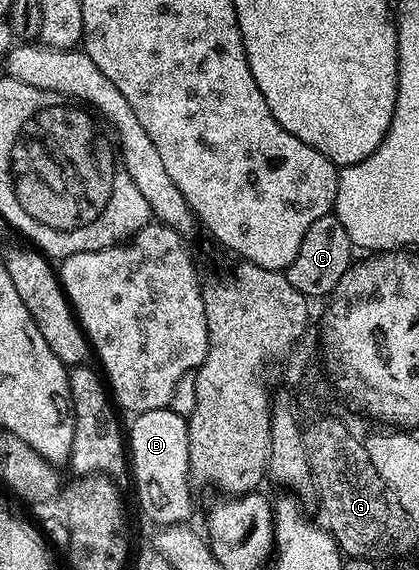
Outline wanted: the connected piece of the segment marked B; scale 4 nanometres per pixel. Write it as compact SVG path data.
M168 407L165 409L157 409L156 411L144 411L137 414L133 418L134 421L130 425L130 441L128 437L128 457L132 462L132 477L134 473L134 485L138 488L138 501L142 504L142 509L146 512L146 517L150 521L155 521L155 526L165 527L168 525L180 525L189 522L191 519L190 512L194 509L194 501L190 498L190 489L192 490L192 478L190 476L190 456L188 455L188 421L187 418L176 415L176 411L172 411Z

